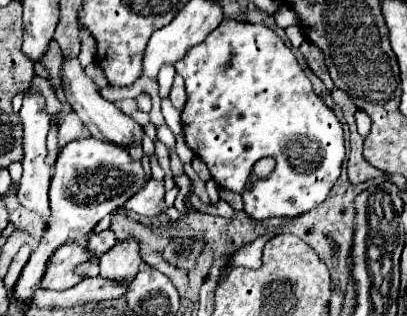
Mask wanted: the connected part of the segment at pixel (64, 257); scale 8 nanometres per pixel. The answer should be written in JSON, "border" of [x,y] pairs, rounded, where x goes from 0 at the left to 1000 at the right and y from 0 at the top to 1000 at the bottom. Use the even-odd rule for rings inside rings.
{"border":[[[187,766],[147,778],[118,835],[118,854],[103,886],[103,911],[162,918],[187,905],[197,886],[206,886],[206,867],[187,867],[187,842],[221,823],[236,829],[241,810],[231,810],[211,778],[197,778]]]}

